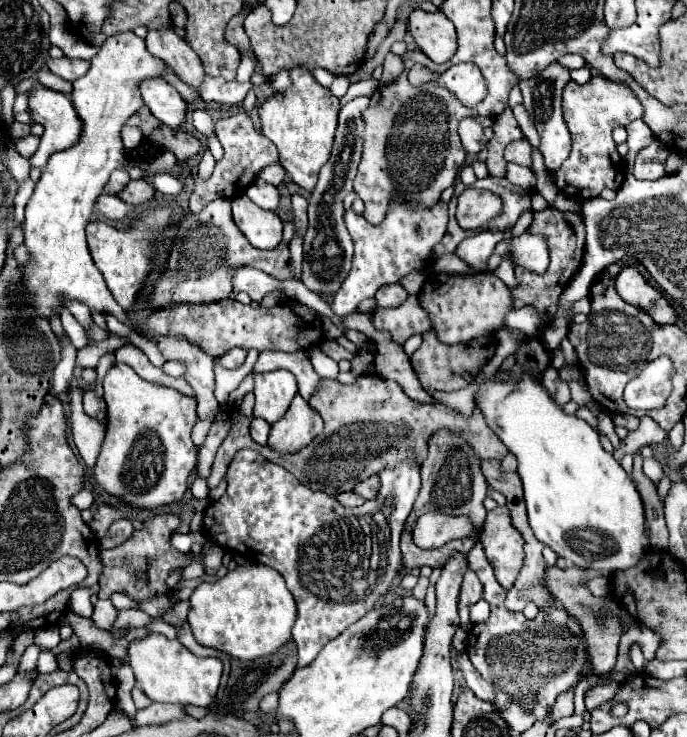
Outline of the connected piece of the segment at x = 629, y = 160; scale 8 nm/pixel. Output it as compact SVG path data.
M643 120L631 122L631 124L627 126L627 134L629 134L629 138L627 138L629 152L627 152L627 156L625 156L625 164L627 164L627 168L631 170L633 164L635 164L635 158L637 158L637 154L639 154L639 150L643 150L645 146L649 146L649 144L655 140L655 136L653 136L653 132L649 130L649 126L647 126Z

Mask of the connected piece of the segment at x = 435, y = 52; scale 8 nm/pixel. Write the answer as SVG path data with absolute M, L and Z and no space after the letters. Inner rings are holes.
M415 10L409 16L409 30L419 46L435 64L447 62L457 50L455 26L443 12L423 12Z

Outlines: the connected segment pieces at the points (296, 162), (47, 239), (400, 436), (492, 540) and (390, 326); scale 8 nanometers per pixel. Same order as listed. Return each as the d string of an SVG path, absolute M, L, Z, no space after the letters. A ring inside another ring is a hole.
M295 66L289 72L291 86L269 96L261 108L261 132L279 148L279 162L287 170L289 178L305 188L313 190L317 184L317 174L321 166L329 160L333 136L337 128L339 100L331 90L323 88L305 66Z
M123 32L109 36L97 56L91 58L87 74L73 82L71 102L83 122L83 138L79 138L75 146L51 154L39 182L35 184L31 200L25 206L23 232L25 246L31 252L31 262L23 266L23 278L39 314L49 316L51 310L59 312L63 308L61 298L69 298L85 302L99 312L107 310L117 316L117 320L127 322L127 314L113 300L101 272L91 260L85 242L85 226L113 170L127 170L132 180L143 178L143 170L123 154L121 128L129 116L143 106L139 82L155 76L161 78L165 70L169 70L165 62L145 50L145 40L133 32Z
M377 374L359 376L353 384L339 384L337 380L321 380L319 392L309 402L311 408L321 414L325 430L305 450L291 456L281 456L269 446L259 446L257 442L253 442L249 436L251 418L231 410L229 412L231 428L217 450L213 470L207 480L209 490L213 490L225 478L229 462L243 448L257 450L269 462L275 462L285 470L289 470L307 488L331 496L349 492L355 488L355 482L363 482L369 476L379 474L383 468L397 466L403 460L413 460L413 456L417 464L423 464L423 460L427 458L427 440L435 430L441 428L447 428L459 436L465 434L467 438L473 438L469 446L475 450L475 456L479 460L501 460L507 454L507 448L489 430L483 414L479 414L477 408L473 416L467 420L459 412L447 408L441 402L437 404L413 402L397 382L385 380Z
M497 506L495 510L487 512L481 544L485 548L489 564L495 570L497 582L505 590L511 590L523 566L525 553L523 536L513 528L507 506Z
M409 296L403 306L387 308L387 310L375 310L373 312L373 324L375 328L389 330L393 340L399 344L405 344L405 340L413 334L423 334L431 328L431 322L425 314L425 310L419 306L417 296Z

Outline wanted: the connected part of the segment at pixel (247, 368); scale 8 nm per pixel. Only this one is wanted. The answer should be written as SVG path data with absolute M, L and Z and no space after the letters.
M251 350L243 362L243 366L235 368L235 370L227 370L221 364L215 362L215 384L217 384L217 402L219 404L227 404L229 402L229 394L243 382L243 378L247 374L251 374L253 364L257 362L257 350Z

